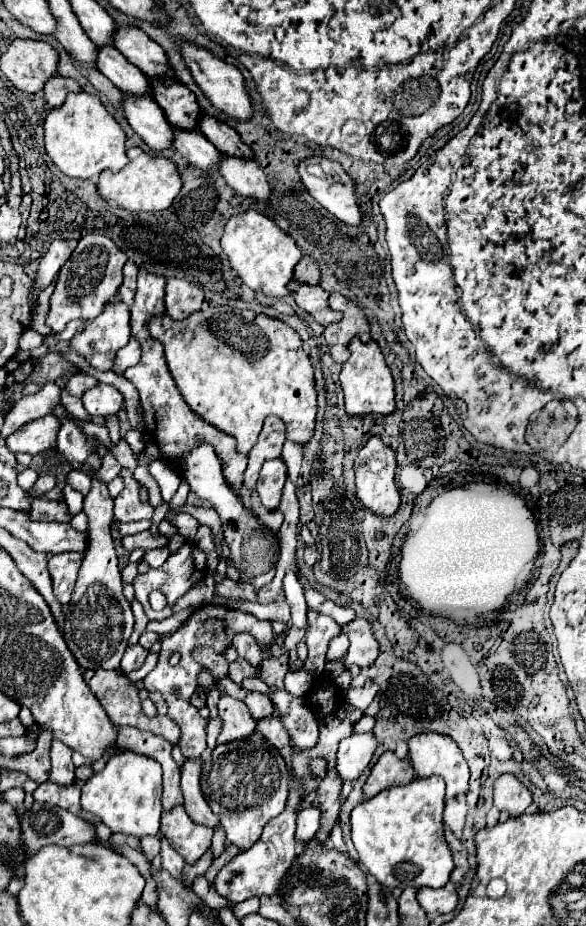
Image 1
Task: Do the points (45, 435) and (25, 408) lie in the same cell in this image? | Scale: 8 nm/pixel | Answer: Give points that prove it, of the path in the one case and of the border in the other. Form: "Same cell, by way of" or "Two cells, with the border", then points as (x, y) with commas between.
Two cells, with the border (3, 440), (7, 439), (15, 430), (18, 430), (25, 424), (33, 422), (37, 418), (54, 414)

